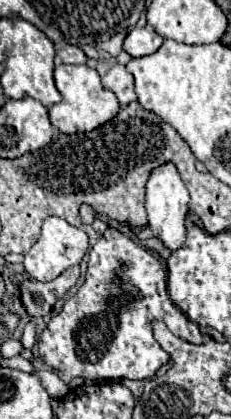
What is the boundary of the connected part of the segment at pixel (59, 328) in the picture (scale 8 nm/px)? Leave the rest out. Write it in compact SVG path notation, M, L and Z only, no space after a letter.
M107 228L105 234L95 242L95 246L89 252L89 262L87 262L87 274L85 282L79 288L75 296L71 296L65 304L63 310L53 316L45 330L41 332L37 346L39 346L39 356L47 366L51 366L63 382L71 382L73 378L81 376L87 380L145 380L153 378L157 370L169 362L169 354L159 346L159 342L153 336L153 322L165 322L167 328L191 342L191 344L201 344L207 342L208 336L203 335L200 327L191 322L169 298L167 294L167 270L161 264L159 258L155 258L149 250L143 246L135 244L129 236L121 234L115 228Z

